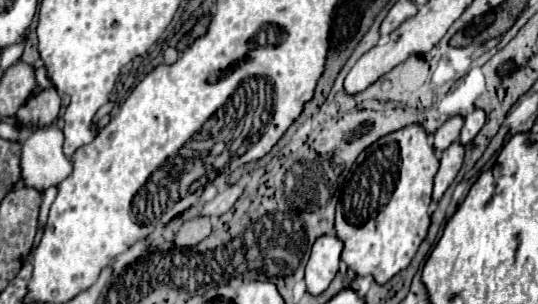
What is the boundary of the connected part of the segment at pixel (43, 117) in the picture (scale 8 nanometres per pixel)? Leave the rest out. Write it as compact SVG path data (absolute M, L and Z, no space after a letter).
M48 87L38 91L32 99L28 99L28 103L20 107L16 117L22 125L44 127L56 121L58 111L60 111L60 95L54 87Z

